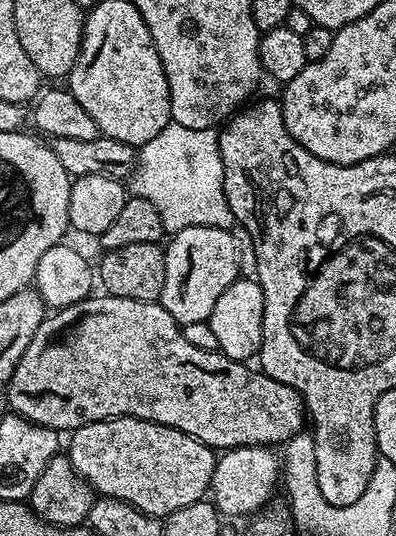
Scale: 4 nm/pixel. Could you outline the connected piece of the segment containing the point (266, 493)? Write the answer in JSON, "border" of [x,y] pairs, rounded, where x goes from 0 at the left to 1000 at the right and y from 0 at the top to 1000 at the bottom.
{"border":[[[624,830],[553,847],[535,888],[533,933],[568,966],[616,965],[669,948],[712,890],[712,860],[684,836],[664,830]]]}

